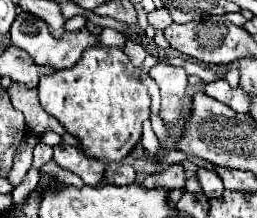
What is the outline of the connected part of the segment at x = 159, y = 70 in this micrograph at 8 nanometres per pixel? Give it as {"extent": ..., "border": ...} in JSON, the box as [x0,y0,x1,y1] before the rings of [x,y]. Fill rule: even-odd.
{"extent":[149,64,187,124],"border":[[[155,64],[149,76],[161,90],[161,118],[165,124],[177,124],[181,120],[181,102],[187,90],[187,74],[179,66]]]}

